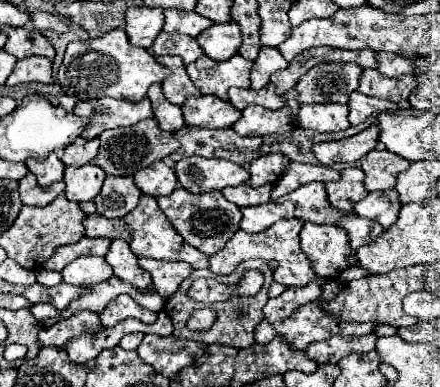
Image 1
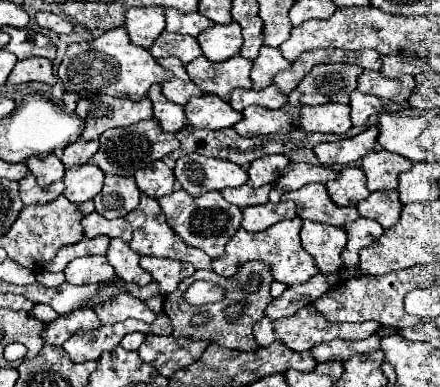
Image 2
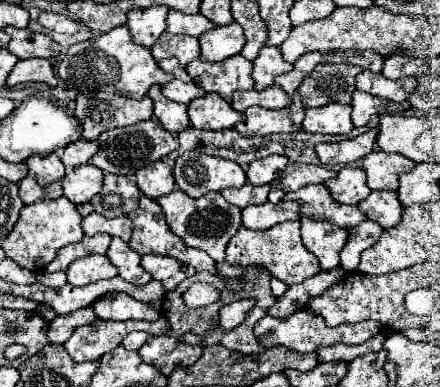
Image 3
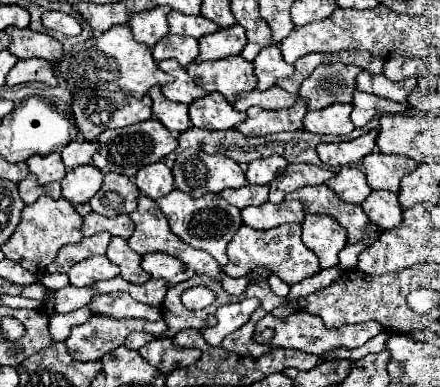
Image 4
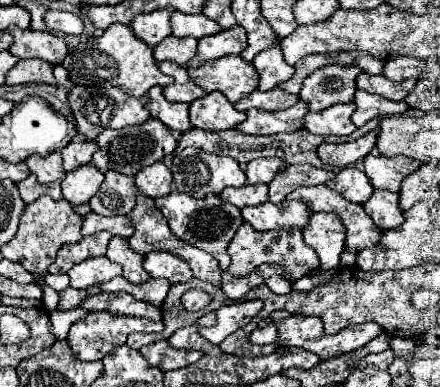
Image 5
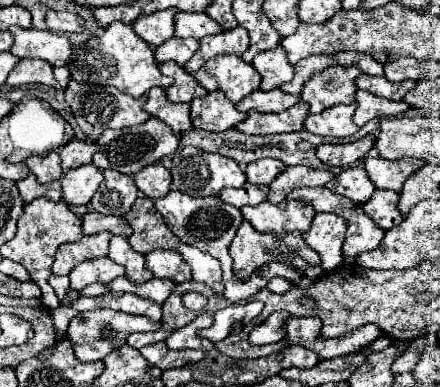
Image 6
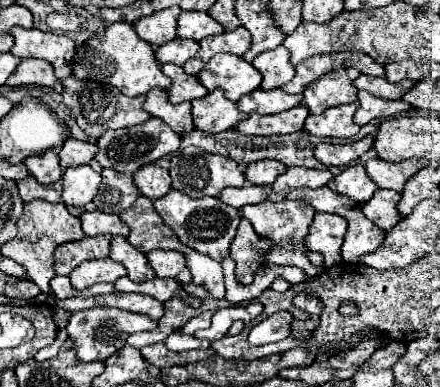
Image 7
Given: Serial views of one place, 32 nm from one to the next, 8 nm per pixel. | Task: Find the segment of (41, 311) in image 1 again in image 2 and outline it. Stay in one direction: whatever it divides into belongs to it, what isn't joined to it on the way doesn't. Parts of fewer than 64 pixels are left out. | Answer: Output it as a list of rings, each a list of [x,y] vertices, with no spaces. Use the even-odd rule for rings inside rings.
[[[36,304],[34,308],[32,308],[32,314],[40,320],[40,322],[52,322],[54,318],[58,318],[58,312],[54,310],[54,308],[48,308],[46,304]]]

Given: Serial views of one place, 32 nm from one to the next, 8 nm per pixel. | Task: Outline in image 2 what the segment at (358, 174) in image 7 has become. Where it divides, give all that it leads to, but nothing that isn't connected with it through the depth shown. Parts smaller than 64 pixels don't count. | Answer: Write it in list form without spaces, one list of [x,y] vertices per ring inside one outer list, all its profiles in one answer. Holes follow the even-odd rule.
[[[354,166],[344,168],[336,180],[326,182],[326,190],[336,206],[356,206],[358,200],[364,200],[370,194],[366,188],[364,172]]]

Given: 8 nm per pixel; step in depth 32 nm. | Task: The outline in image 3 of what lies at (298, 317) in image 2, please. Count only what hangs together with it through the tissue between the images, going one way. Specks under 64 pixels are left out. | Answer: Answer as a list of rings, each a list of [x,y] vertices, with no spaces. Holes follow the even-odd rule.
[[[302,308],[298,310],[296,314],[288,316],[288,318],[274,318],[269,314],[266,314],[260,319],[254,326],[254,336],[258,338],[258,342],[266,348],[270,348],[272,344],[282,344],[290,350],[296,350],[296,352],[316,352],[318,348],[322,346],[328,346],[328,344],[334,344],[334,342],[344,342],[344,344],[362,344],[364,340],[376,336],[378,332],[382,330],[380,324],[376,322],[360,322],[360,324],[340,324],[336,328],[330,328],[326,326],[324,318],[314,314],[312,310],[308,308]]]

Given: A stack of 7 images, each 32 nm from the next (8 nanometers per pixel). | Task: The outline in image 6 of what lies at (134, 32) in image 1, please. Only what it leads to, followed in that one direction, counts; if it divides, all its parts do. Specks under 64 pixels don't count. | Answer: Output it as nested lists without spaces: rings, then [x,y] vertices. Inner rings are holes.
[[[168,8],[164,12],[152,12],[148,16],[140,16],[136,18],[136,22],[132,22],[132,28],[142,40],[150,44],[152,50],[156,50],[164,40],[174,36],[174,14],[176,12],[178,12],[176,8]]]

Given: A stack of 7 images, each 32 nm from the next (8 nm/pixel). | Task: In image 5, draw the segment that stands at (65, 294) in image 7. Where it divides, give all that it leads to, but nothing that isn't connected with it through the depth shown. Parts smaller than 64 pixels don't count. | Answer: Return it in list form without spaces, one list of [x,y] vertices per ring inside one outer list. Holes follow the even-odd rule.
[[[46,274],[44,284],[54,288],[56,292],[62,292],[68,286],[68,276],[66,274]]]

